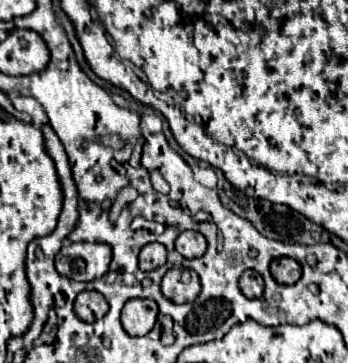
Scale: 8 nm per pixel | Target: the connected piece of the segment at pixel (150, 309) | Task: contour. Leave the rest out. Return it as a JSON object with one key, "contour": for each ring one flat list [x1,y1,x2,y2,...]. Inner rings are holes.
{"contour":[[130,299,122,309,122,327,128,335,146,335,158,317,158,305,152,299]]}

